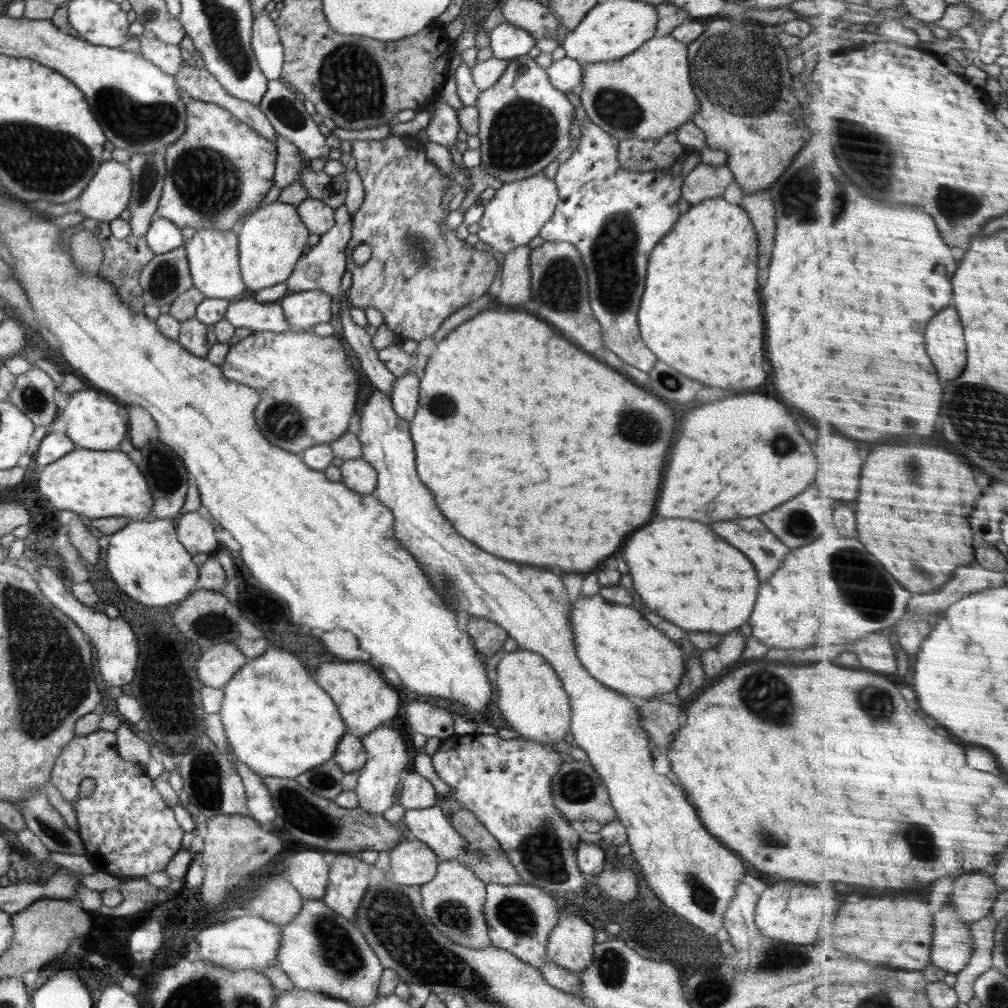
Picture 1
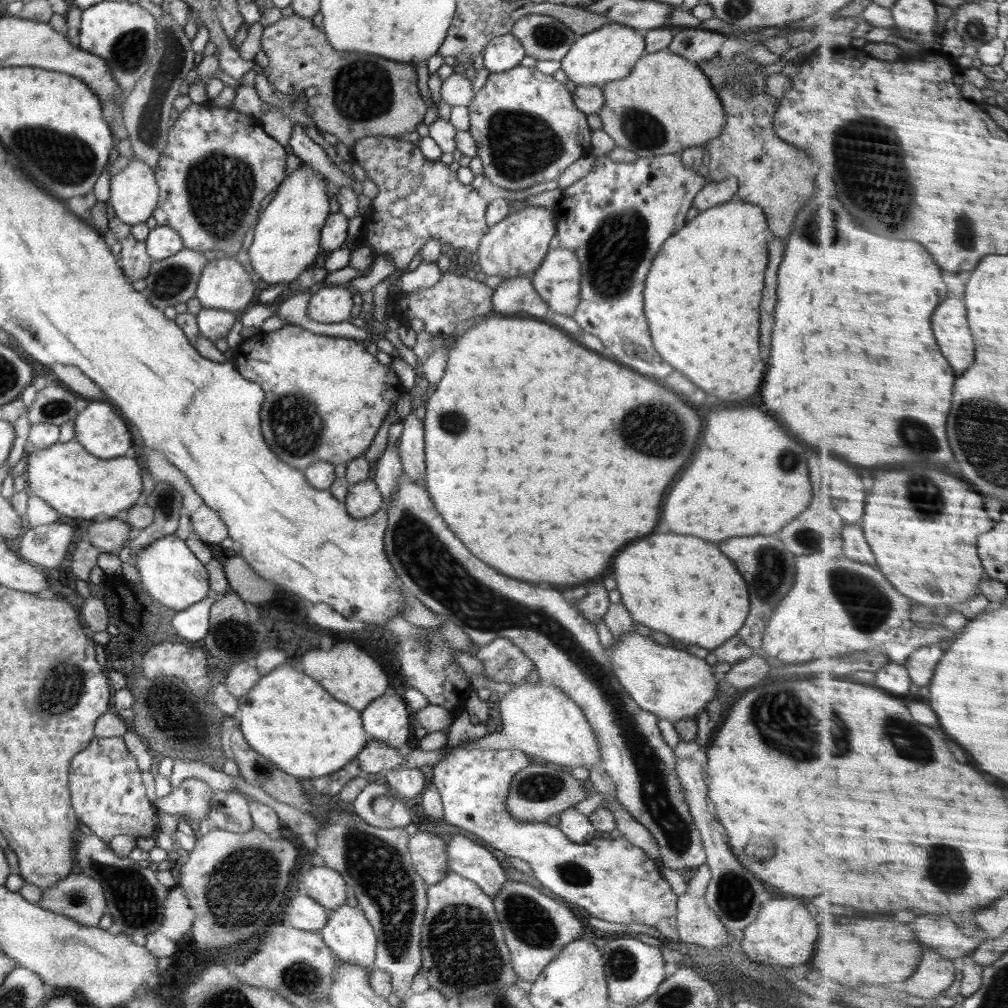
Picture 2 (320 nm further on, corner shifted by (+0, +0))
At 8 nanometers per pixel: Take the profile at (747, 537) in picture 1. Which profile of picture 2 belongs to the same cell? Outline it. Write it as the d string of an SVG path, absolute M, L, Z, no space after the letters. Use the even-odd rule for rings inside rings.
M746 536L746 538L728 538L718 546L736 566L736 570L744 576L750 592L750 614L738 636L753 652L761 649L766 622L770 614L778 606L778 602L786 596L786 592L794 585L796 577L795 554L788 552L784 544L776 536ZM766 546L766 558L764 558Z

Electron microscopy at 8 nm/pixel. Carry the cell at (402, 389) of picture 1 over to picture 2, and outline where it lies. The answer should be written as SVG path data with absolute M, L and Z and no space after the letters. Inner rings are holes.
M411 412L400 422L403 426L399 438L399 455L403 472L411 480L425 484L425 440L424 423Z

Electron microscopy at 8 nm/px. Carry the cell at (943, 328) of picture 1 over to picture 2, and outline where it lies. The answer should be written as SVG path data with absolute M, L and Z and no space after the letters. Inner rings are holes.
M950 298L934 314L934 330L946 358L958 372L976 362L976 342L968 324L968 308L962 298Z

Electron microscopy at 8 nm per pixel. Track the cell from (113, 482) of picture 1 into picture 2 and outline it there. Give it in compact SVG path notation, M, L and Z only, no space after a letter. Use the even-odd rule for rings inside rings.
M76 438L65 443L58 441L48 448L35 449L28 454L24 474L29 494L47 502L63 520L114 519L121 510L132 508L142 494L142 477L136 460L98 458L90 454Z

